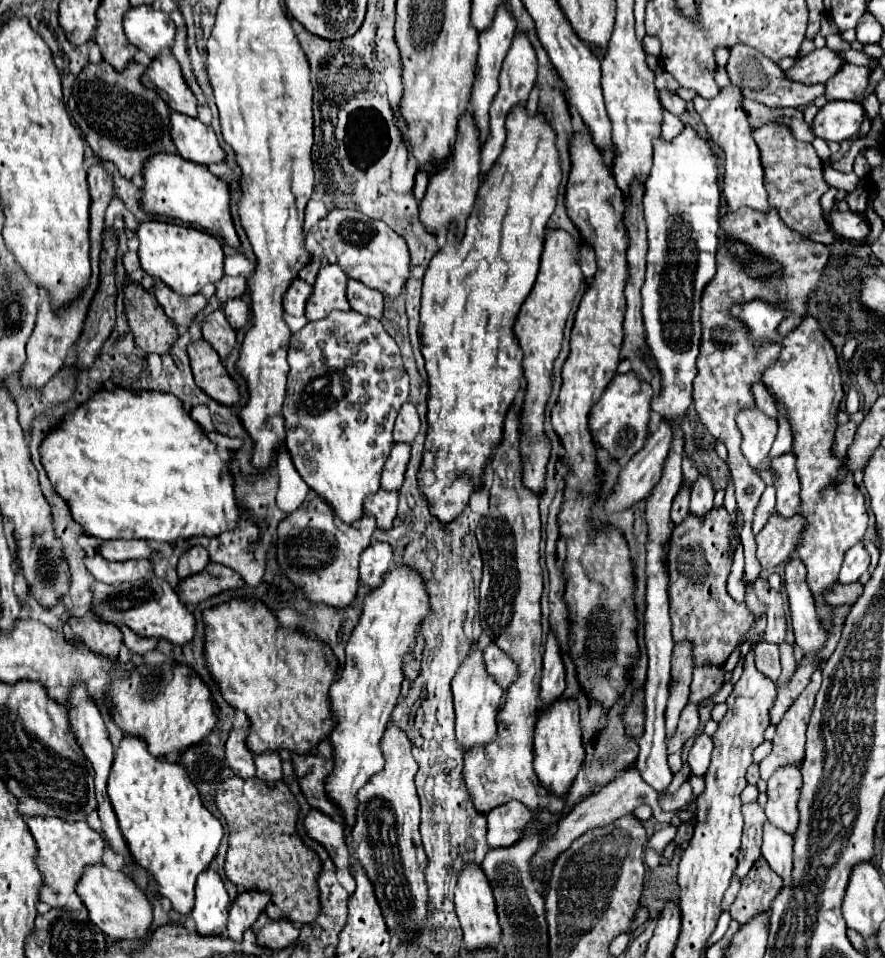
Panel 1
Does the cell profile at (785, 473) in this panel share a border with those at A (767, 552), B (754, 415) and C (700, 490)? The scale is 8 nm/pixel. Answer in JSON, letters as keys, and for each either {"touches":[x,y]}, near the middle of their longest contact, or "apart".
{"A":{"touches":[784,516]},"B":{"touches":[773,474]},"C":"apart"}

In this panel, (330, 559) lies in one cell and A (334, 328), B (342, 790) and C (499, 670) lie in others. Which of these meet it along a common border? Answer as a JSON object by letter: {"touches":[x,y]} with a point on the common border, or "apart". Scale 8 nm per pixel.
{"A":{"touches":[333,509]},"B":{"touches":[383,577]},"C":"apart"}

